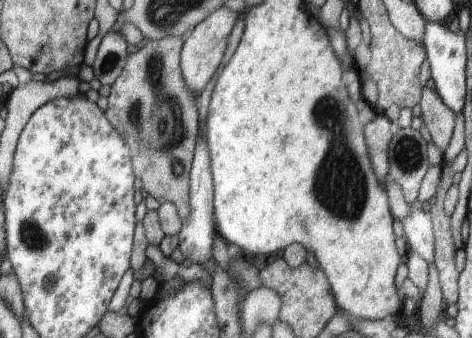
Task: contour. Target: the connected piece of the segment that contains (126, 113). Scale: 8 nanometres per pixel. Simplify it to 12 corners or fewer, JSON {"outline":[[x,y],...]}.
{"outline":[[186,36],[148,41],[106,116],[141,187],[190,212],[196,94]]}

